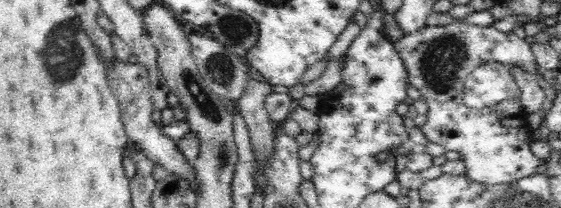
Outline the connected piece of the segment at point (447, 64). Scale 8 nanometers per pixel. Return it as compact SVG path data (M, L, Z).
M454 18L446 26L426 25L424 28L414 30L396 40L394 49L400 55L408 73L410 83L421 92L421 99L428 104L427 121L420 128L428 142L440 144L444 148L460 152L461 160L466 165L464 175L470 180L487 185L508 184L527 176L534 176L541 171L540 159L531 151L532 135L529 124L526 124L526 114L522 108L520 97L503 100L501 104L491 108L476 110L464 105L463 93L467 76L477 67L491 61L507 65L520 66L532 74L540 68L535 59L531 44L524 38L518 37L510 31L502 32L493 26L470 24L462 19Z

